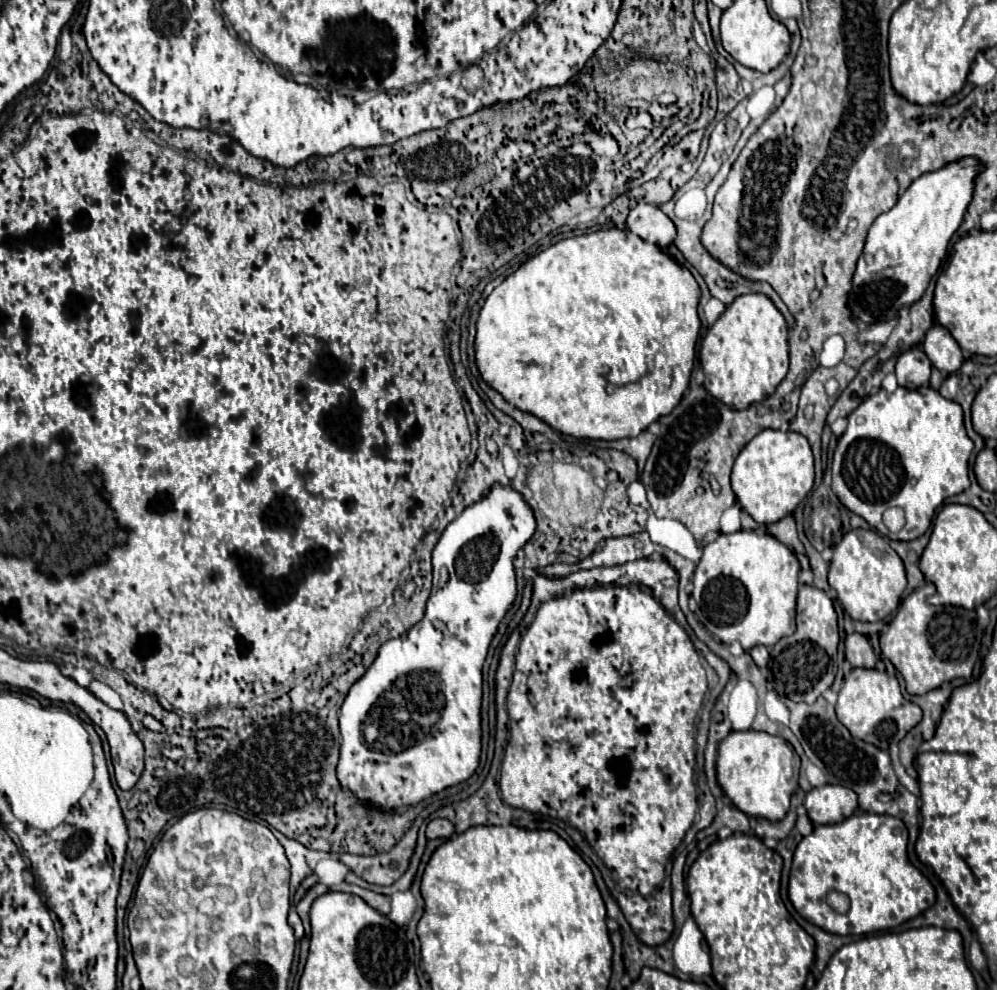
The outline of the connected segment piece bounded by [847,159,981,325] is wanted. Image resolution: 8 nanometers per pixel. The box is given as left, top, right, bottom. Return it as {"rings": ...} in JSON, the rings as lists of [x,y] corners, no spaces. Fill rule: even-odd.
{"rings":[[[961,159],[941,171],[925,173],[899,195],[895,207],[873,221],[847,295],[847,309],[853,321],[865,325],[885,323],[899,309],[909,309],[923,297],[945,257],[951,235],[959,229],[963,213],[971,203],[973,179],[979,171],[981,165],[975,159]]]}

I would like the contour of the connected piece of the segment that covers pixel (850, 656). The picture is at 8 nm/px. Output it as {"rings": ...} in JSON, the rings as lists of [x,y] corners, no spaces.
{"rings":[[[861,633],[847,635],[847,639],[845,639],[845,655],[847,655],[847,661],[853,667],[867,667],[867,669],[875,667],[877,659],[879,659],[873,653],[873,647],[867,641],[867,637],[861,635]]]}

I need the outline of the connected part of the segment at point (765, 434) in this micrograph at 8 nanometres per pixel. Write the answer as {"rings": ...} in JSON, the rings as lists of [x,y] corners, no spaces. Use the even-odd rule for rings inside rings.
{"rings":[[[763,429],[739,453],[731,473],[731,487],[739,505],[757,523],[775,523],[793,513],[813,487],[813,453],[809,441],[795,431]]]}

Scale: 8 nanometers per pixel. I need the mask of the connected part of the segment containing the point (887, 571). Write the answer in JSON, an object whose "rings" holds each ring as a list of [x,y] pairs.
{"rings":[[[853,529],[845,533],[843,539],[833,547],[829,585],[837,591],[837,599],[853,619],[879,621],[897,609],[901,593],[907,585],[907,577],[901,557],[881,535],[875,531]]]}

